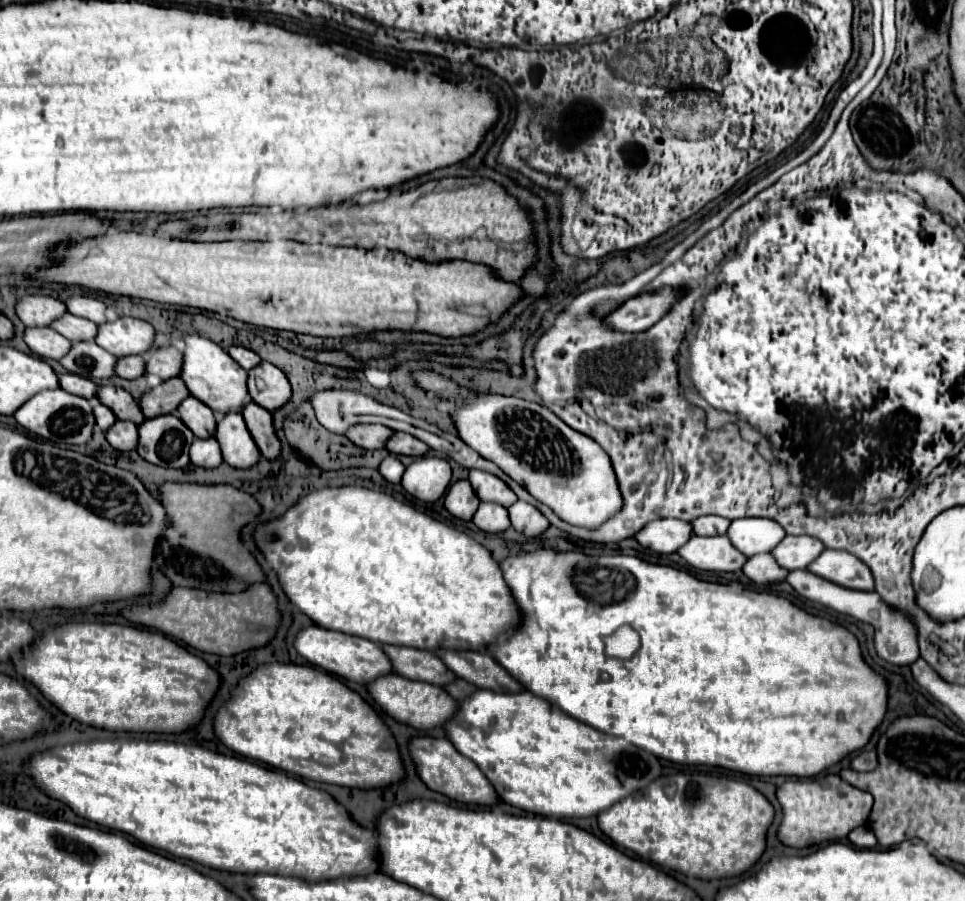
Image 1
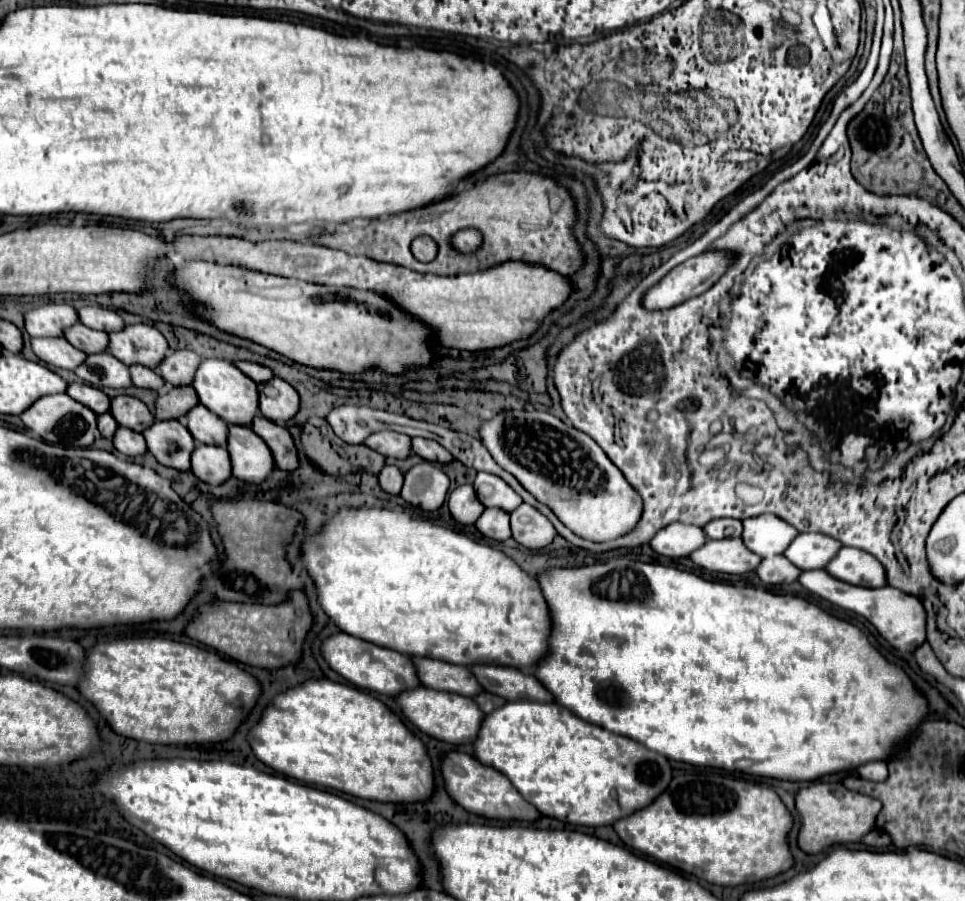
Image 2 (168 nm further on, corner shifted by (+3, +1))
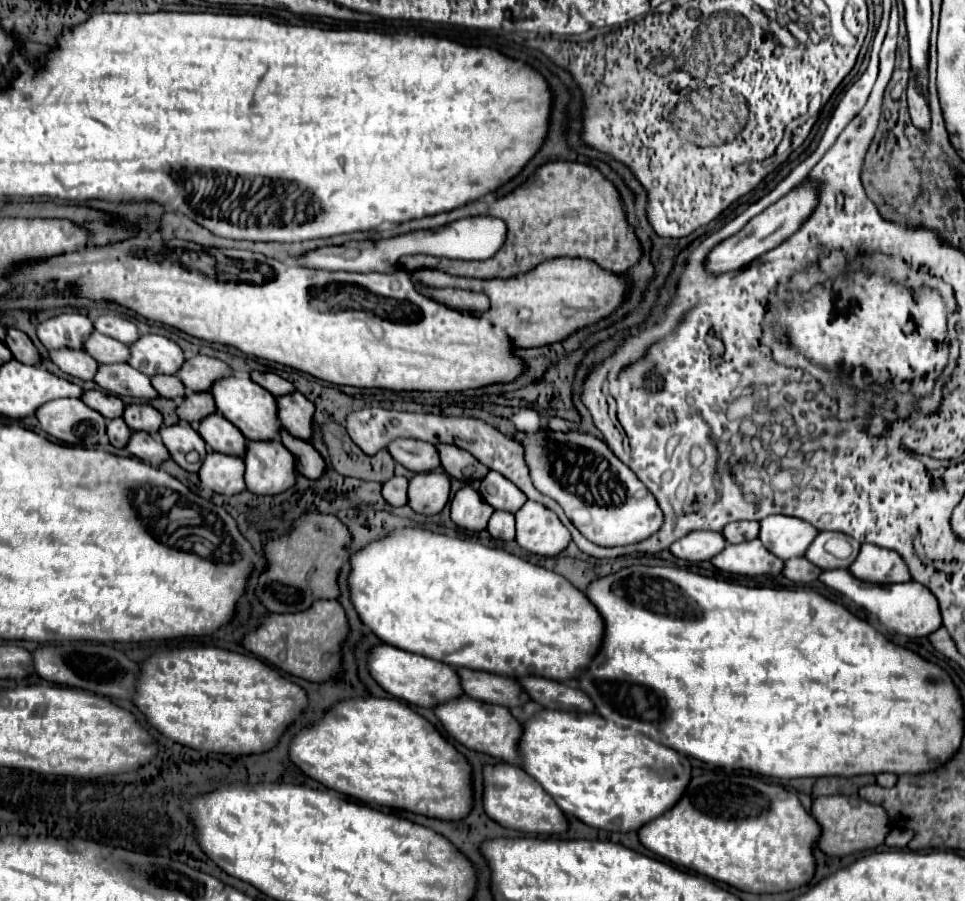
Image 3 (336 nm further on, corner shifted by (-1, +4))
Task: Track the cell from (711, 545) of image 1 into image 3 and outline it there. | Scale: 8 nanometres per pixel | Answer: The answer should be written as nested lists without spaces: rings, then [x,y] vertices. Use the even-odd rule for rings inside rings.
[[[759,539],[743,541],[737,545],[727,543],[725,549],[711,559],[711,563],[729,573],[739,575],[765,575],[765,573],[779,573],[783,561],[769,553]]]

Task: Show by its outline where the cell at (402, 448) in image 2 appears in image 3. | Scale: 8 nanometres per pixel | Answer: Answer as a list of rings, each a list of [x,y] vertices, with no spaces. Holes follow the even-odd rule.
[[[393,439],[387,445],[387,451],[397,463],[415,473],[431,471],[441,465],[437,449],[431,443],[419,439]]]

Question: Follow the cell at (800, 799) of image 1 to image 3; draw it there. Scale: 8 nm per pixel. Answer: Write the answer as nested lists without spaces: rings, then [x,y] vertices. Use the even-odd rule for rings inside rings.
[[[829,795],[829,797],[815,797],[811,815],[817,819],[821,827],[821,835],[817,847],[831,857],[843,857],[855,851],[875,849],[883,845],[885,835],[889,833],[889,817],[881,805],[869,803],[859,795],[851,795],[849,801],[845,795]]]

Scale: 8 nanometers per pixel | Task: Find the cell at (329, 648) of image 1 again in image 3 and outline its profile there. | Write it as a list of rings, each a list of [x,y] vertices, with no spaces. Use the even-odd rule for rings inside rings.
[[[375,645],[369,651],[367,657],[367,667],[371,677],[393,697],[403,699],[407,703],[419,705],[419,707],[429,707],[431,705],[439,705],[443,701],[449,701],[451,697],[459,697],[463,695],[463,691],[459,689],[459,677],[455,673],[453,667],[433,661],[429,657],[417,655],[417,653],[409,653],[391,645]]]

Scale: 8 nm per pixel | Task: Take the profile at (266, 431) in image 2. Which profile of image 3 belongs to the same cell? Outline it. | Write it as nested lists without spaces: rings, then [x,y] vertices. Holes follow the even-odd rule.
[[[281,429],[279,433],[279,441],[295,455],[295,469],[305,475],[305,477],[311,477],[311,479],[317,479],[323,475],[323,469],[325,469],[325,461],[323,457],[313,449],[311,443],[299,439],[299,437],[293,437],[287,429]]]

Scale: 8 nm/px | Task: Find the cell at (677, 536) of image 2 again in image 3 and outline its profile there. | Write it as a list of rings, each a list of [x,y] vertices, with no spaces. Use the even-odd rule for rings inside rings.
[[[691,531],[685,537],[677,539],[669,551],[679,557],[679,559],[687,559],[687,561],[707,561],[711,557],[715,557],[715,553],[719,553],[719,549],[723,549],[725,541],[723,535],[717,531]]]

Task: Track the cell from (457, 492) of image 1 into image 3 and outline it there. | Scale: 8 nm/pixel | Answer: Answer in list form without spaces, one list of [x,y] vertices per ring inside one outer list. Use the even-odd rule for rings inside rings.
[[[471,485],[461,487],[453,501],[451,501],[451,519],[455,525],[469,529],[469,531],[481,531],[487,527],[487,521],[495,509],[483,501],[477,489]]]

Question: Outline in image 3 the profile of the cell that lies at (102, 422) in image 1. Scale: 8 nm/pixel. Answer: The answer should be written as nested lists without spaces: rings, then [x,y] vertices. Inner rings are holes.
[[[117,417],[115,421],[109,421],[107,423],[107,435],[109,435],[111,445],[123,449],[127,445],[127,439],[131,435],[131,429],[125,425],[125,421],[121,417]]]

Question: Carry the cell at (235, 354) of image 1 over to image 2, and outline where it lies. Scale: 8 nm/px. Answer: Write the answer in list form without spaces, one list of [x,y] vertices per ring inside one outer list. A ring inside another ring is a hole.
[[[237,362],[237,368],[249,376],[253,382],[257,384],[265,384],[267,380],[273,380],[273,372],[261,364],[255,364],[255,362]]]

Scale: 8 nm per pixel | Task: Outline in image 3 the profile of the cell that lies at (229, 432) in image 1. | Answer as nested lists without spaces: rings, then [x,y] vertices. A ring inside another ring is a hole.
[[[247,441],[243,455],[247,489],[257,495],[275,495],[295,485],[295,459],[281,441]]]

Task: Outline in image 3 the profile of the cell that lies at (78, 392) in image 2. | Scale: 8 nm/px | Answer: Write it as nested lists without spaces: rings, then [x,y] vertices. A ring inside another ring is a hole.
[[[83,391],[81,395],[81,401],[85,405],[89,405],[91,409],[99,411],[103,417],[107,419],[115,419],[115,417],[121,417],[123,415],[123,409],[125,409],[125,403],[115,397],[115,395],[109,395],[105,391]]]

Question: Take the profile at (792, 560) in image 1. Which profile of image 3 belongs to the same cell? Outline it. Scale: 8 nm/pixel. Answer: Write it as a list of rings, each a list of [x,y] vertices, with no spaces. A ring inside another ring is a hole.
[[[819,531],[819,535],[817,535],[817,537],[813,539],[813,543],[807,547],[805,559],[809,559],[813,565],[817,565],[817,567],[821,567],[821,569],[847,569],[847,565],[851,565],[851,557],[855,559],[855,553],[859,553],[859,545],[861,545],[861,543],[857,543],[857,541],[851,539],[849,535],[843,535],[843,533],[837,533],[837,531]],[[831,537],[843,537],[843,539],[847,539],[847,541],[851,543],[851,547],[853,547],[853,553],[851,553],[847,559],[837,559],[837,557],[833,557],[833,555],[829,555],[829,553],[823,549],[823,545],[825,545],[825,541],[831,539]]]

